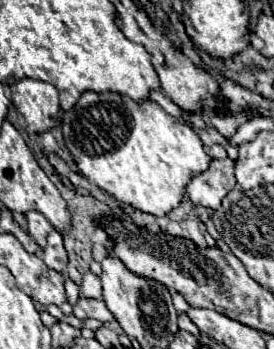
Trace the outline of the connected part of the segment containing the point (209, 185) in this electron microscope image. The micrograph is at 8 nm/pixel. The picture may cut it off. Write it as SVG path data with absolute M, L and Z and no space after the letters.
M214 159L208 167L208 171L196 175L188 187L186 195L202 207L218 209L222 199L228 195L228 191L236 185L234 177L234 161L232 159Z

